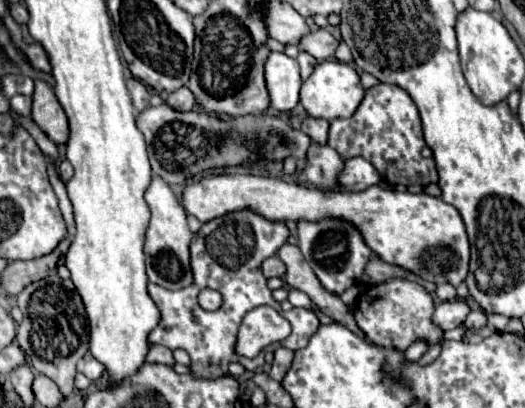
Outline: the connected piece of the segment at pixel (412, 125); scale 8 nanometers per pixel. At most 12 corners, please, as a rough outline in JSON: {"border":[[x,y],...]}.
{"border":[[394,84],[366,90],[328,146],[392,186],[438,180],[418,108]]}

